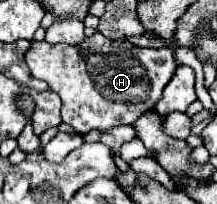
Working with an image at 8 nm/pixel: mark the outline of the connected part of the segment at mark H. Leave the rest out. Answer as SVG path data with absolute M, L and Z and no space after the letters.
M30 41L30 49L24 55L26 65L34 79L46 81L50 91L58 93L62 99L62 121L72 125L76 133L84 135L92 129L110 131L112 127L132 125L140 115L152 111L154 105L162 99L162 91L176 71L176 61L172 49L142 49L132 43L48 43L48 41Z

